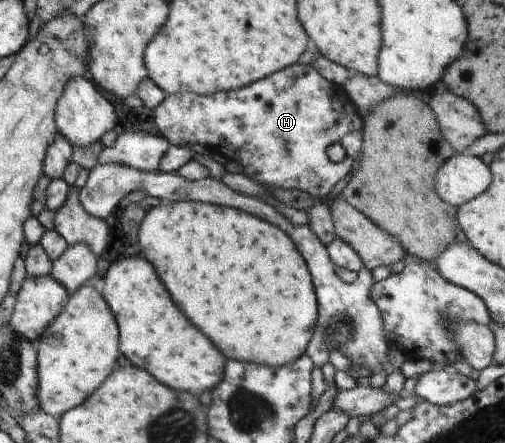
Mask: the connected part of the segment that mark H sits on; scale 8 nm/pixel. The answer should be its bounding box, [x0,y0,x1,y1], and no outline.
[154,65,363,199]

